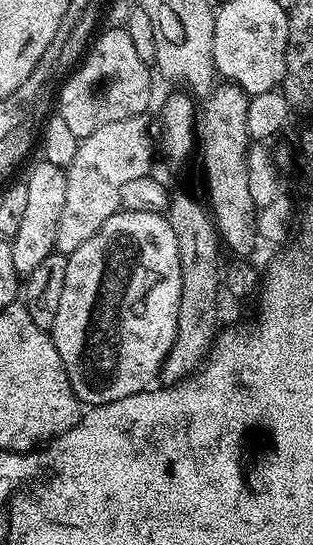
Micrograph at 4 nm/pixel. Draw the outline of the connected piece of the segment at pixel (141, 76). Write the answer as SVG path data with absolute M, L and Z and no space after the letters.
M125 27L104 29L93 38L84 60L62 82L56 97L57 116L68 123L72 135L79 139L92 135L92 131L104 127L104 123L145 114L150 105L151 66L140 59L132 44L132 35L128 35Z

